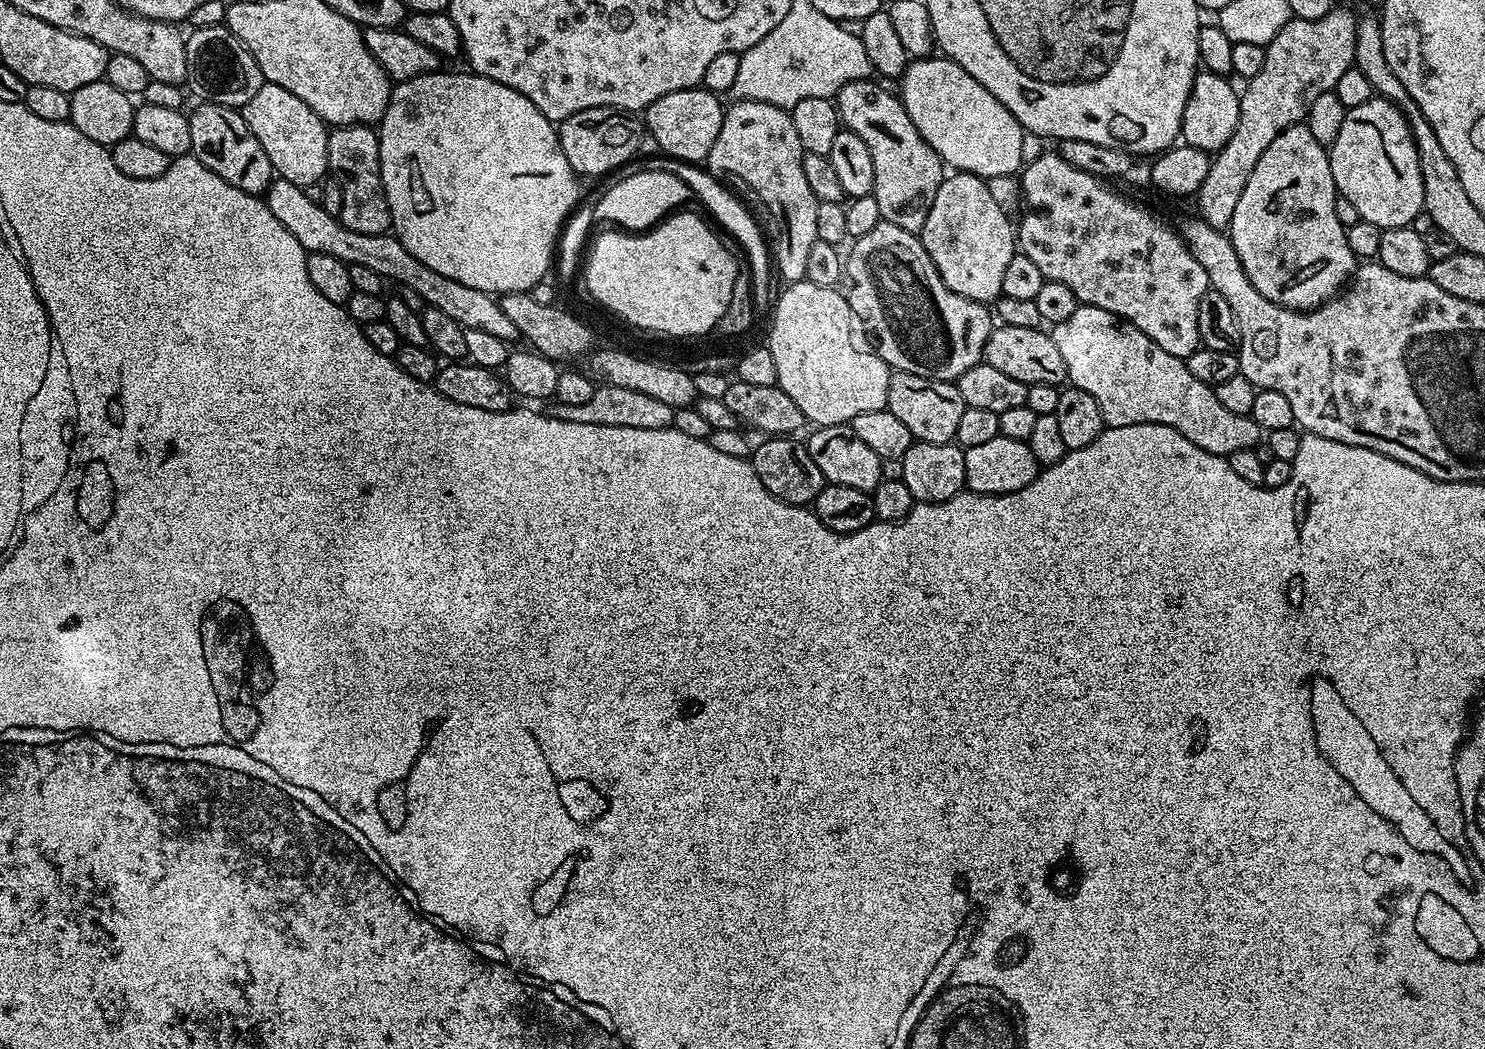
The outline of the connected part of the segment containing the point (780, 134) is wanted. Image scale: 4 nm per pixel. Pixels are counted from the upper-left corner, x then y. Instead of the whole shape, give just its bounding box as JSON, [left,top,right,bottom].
[706,100,818,282]

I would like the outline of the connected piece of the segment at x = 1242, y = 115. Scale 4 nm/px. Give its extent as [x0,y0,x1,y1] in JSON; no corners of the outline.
[1194,6,1356,230]

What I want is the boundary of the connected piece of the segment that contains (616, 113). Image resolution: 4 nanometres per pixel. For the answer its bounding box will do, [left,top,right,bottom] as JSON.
[558,108,642,178]

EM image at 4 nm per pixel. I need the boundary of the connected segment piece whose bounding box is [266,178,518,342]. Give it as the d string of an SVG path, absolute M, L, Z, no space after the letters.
M279 178L273 179L266 193L266 203L270 214L298 238L305 252L321 252L330 254L330 258L338 258L344 264L357 264L367 266L374 270L374 274L384 277L385 281L397 280L400 288L415 290L422 294L425 305L430 308L443 310L458 326L470 330L482 330L494 334L494 338L512 342L517 339L518 333L514 322L503 312L499 299L495 295L473 290L471 286L462 286L462 282L454 282L454 278L446 278L446 274L438 274L438 270L430 270L430 266L422 266L406 246L396 239L395 235L371 236L358 234L358 230L350 230L345 226L339 216L331 216L323 204L310 202L306 198L303 188L294 186L294 182L286 182Z

